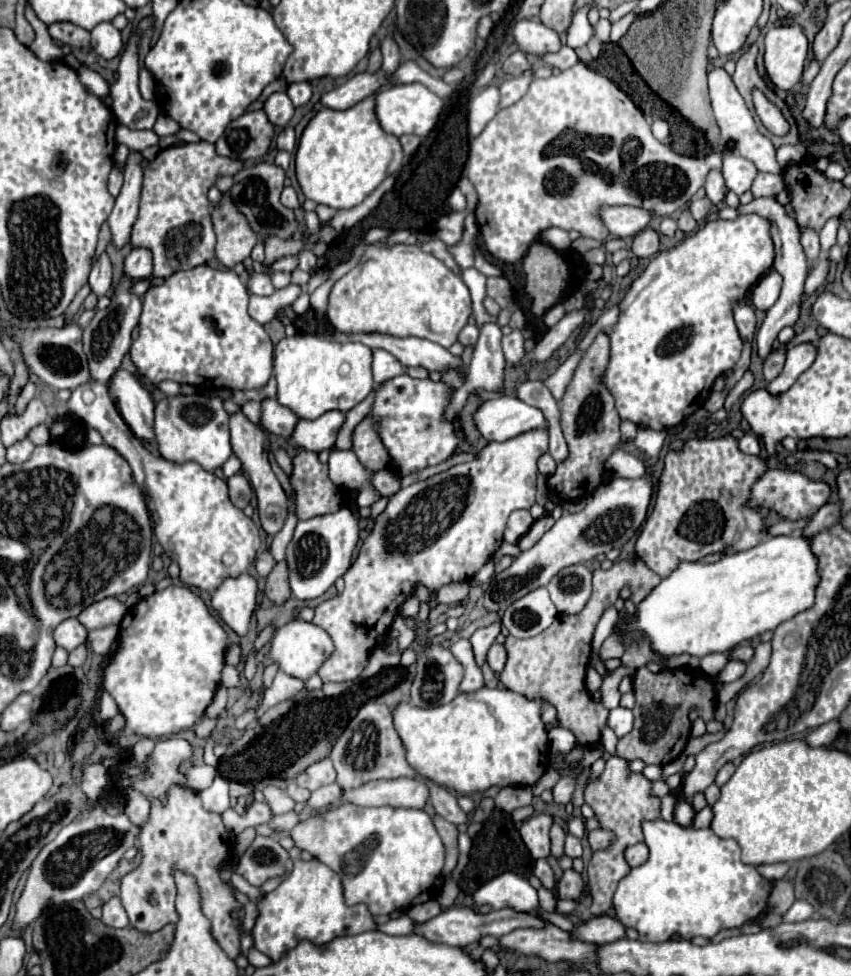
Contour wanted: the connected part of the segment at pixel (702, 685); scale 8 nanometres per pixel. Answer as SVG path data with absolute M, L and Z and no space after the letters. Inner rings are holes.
M641 666L635 672L635 698L635 726L617 742L617 754L627 760L641 758L647 764L663 766L675 760L689 740L691 708L703 708L705 702L717 702L717 692L713 678L699 668L675 668L655 674L647 666Z

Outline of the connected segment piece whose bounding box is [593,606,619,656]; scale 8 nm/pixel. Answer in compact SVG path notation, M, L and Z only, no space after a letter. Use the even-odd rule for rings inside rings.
M613 606L607 608L605 614L601 616L601 620L599 620L599 624L597 624L597 630L595 630L595 638L593 638L593 652L595 652L595 656L599 656L601 644L603 644L605 638L613 632L613 628L615 628L615 624L617 624L617 618L619 618L619 612L617 612Z

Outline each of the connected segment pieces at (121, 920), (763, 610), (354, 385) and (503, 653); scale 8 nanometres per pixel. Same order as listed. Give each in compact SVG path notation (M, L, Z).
M111 898L109 902L103 904L101 922L103 922L105 926L111 926L111 928L125 928L125 926L129 924L129 922L127 922L127 914L125 914L119 898Z
M803 534L771 536L749 550L727 554L713 564L681 562L671 576L661 580L661 584L653 588L653 592L641 604L637 604L637 616L629 624L619 626L619 630L623 632L625 644L631 642L633 632L643 632L653 650L661 656L683 652L697 658L711 652L725 654L739 642L753 640L767 630L775 630L781 622L809 610L815 602L815 586L819 586L819 558L815 558L815 552L811 550L811 540Z
M295 334L275 346L273 370L277 378L277 400L299 418L315 420L329 410L347 412L373 390L371 378L373 350L359 342L331 342L315 334Z
M493 644L489 648L489 654L487 654L487 662L491 666L493 672L501 672L505 668L505 662L507 662L507 650L503 644Z

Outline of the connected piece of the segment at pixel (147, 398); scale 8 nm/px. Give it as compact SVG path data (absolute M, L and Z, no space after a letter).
M117 370L111 380L111 396L117 402L117 408L131 428L131 432L141 438L149 440L155 446L155 434L153 434L153 400L151 394L141 382L129 374L127 370Z

